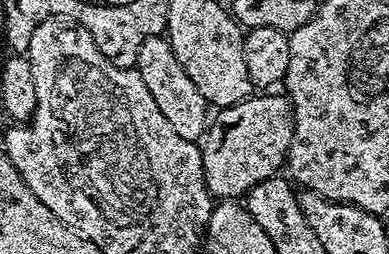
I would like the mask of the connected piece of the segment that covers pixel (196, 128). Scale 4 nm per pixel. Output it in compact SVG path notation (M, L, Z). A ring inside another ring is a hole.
M156 37L138 50L136 75L144 81L148 93L152 95L152 101L156 103L156 110L162 114L164 121L178 138L198 141L205 136L208 130L208 122L206 123L208 104L188 77L188 73L184 73L180 61L175 57L165 38Z

